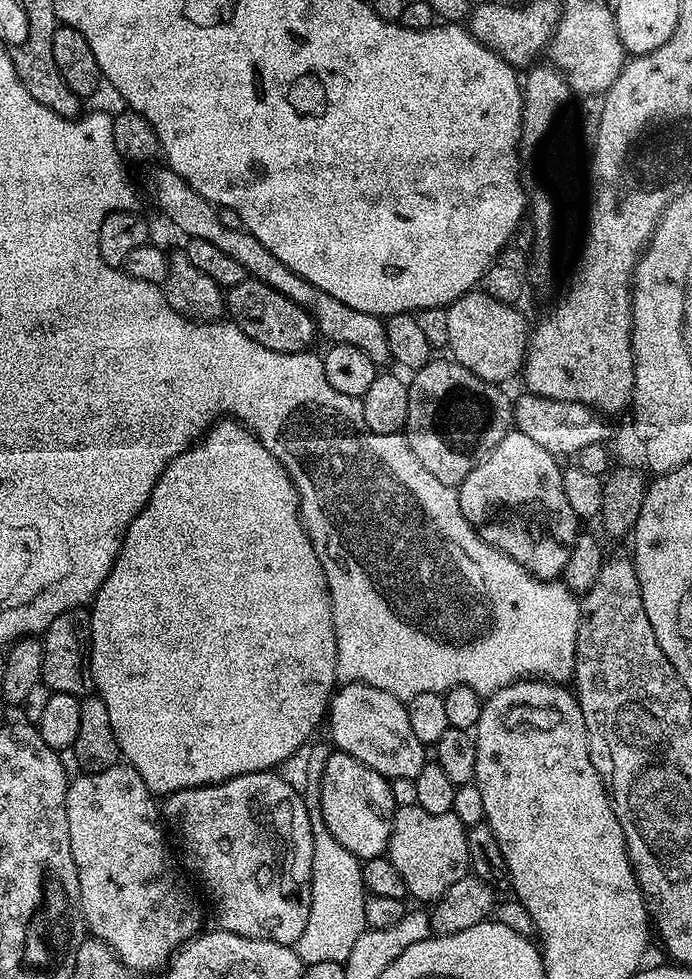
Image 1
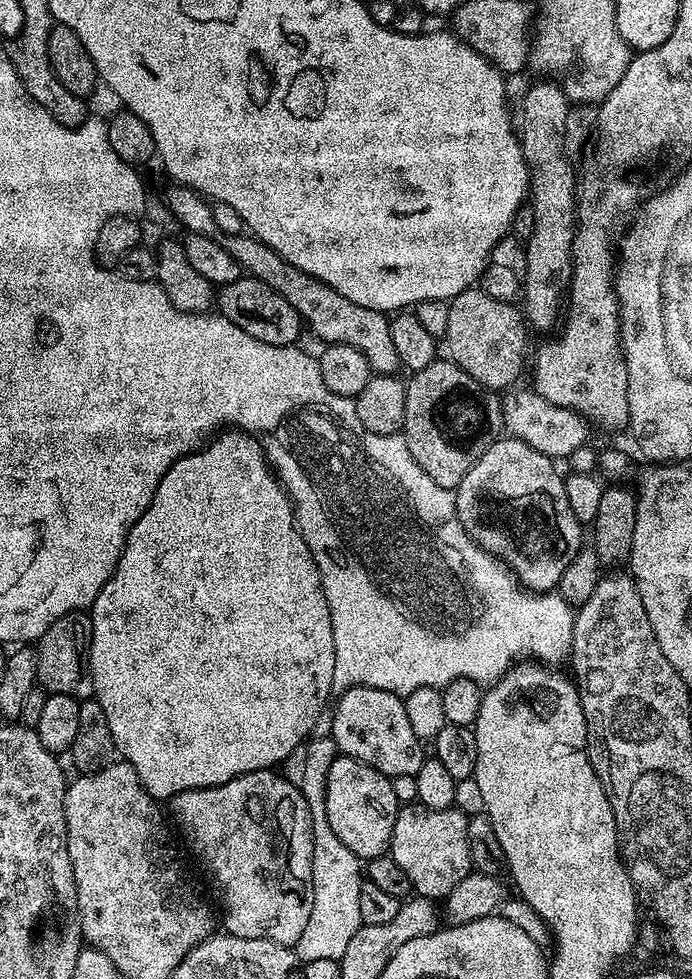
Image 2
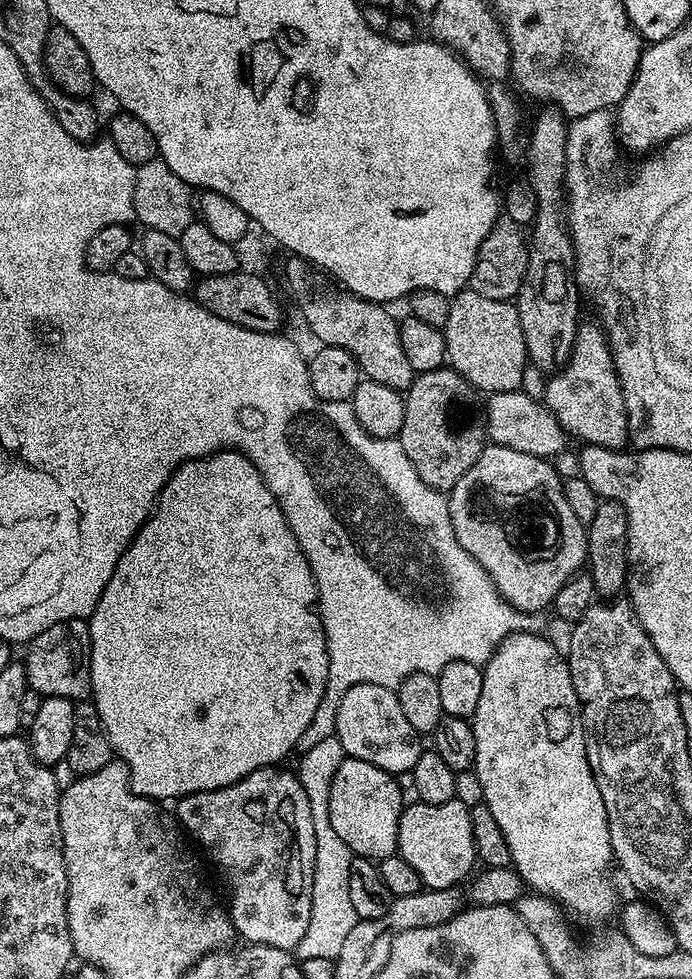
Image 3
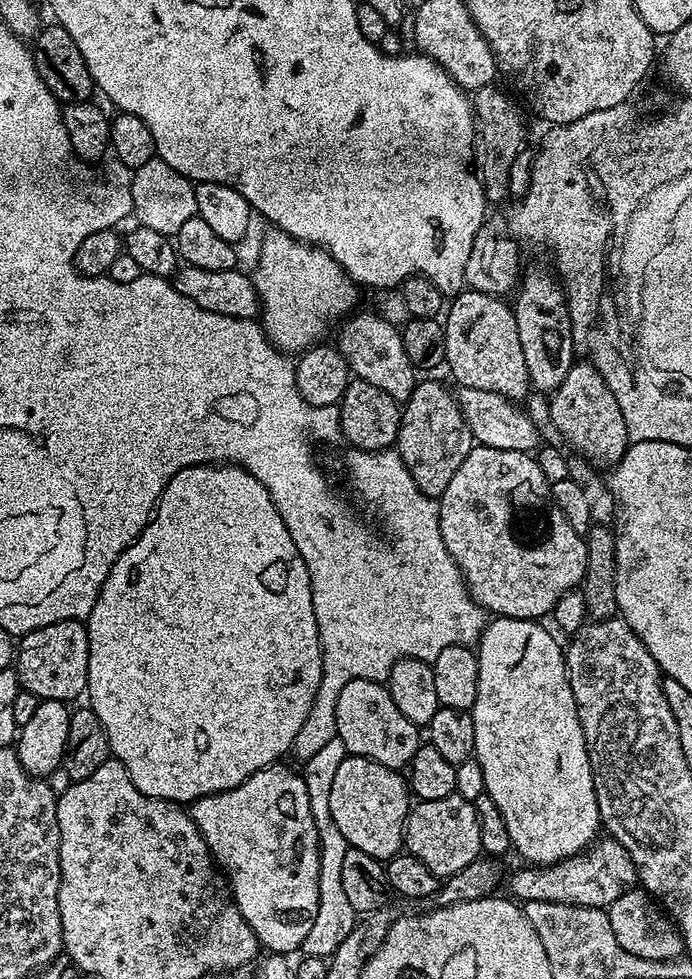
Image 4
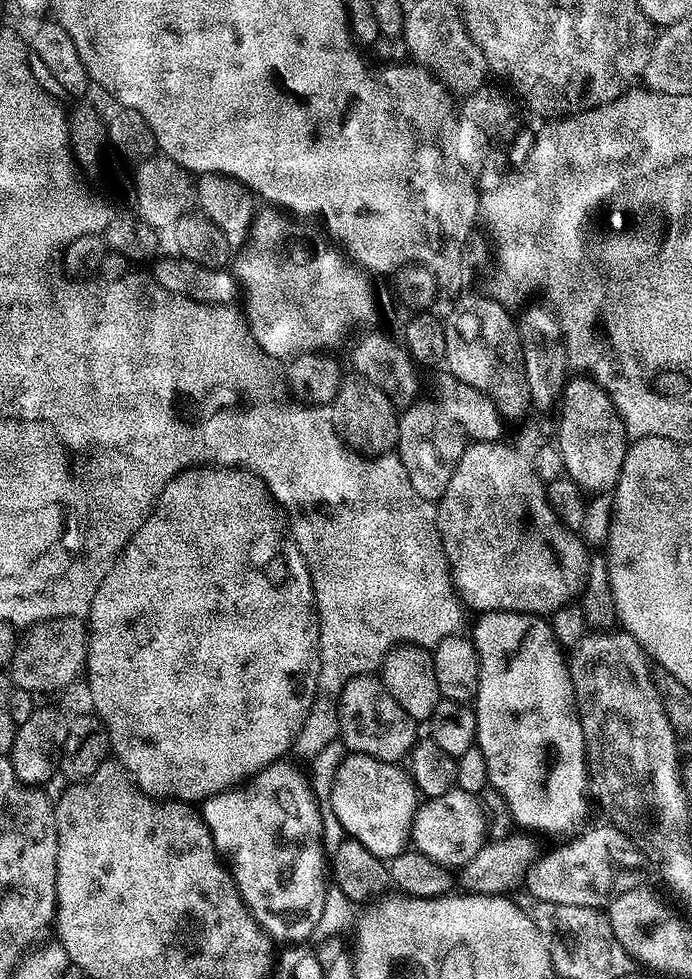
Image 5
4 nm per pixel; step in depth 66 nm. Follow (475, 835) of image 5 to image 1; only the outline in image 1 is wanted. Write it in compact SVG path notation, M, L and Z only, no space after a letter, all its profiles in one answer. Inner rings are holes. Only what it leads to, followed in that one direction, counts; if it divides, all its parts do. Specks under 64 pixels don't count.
M418 804L397 807L386 855L394 870L402 874L411 899L435 902L454 882L469 875L468 828L453 811L430 814Z

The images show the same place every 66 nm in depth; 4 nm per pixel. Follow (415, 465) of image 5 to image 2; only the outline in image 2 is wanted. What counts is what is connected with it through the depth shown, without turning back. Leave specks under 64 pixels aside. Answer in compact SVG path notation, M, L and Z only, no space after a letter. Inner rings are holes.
M437 358L430 366L426 366L426 370L418 370L407 377L406 418L404 419L402 435L406 446L410 446L410 454L414 454L414 462L418 462L418 466L422 466L422 470L426 474L430 474L430 478L434 478L434 482L438 482L438 486L455 490L462 482L462 478L466 478L468 471L476 465L482 453L501 435L503 423L504 410L501 397L495 391L481 386L474 378L470 378L470 374L466 374L466 370L462 370L457 364L453 364L451 359Z

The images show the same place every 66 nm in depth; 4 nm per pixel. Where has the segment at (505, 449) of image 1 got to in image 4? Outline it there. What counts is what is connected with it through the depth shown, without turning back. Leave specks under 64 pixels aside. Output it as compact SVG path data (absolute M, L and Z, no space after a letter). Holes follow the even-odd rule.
M473 446L458 466L450 486L438 498L442 542L464 575L464 582L485 613L519 620L547 617L558 598L583 581L587 568L585 537L570 526L566 514L552 500L549 481L544 479L540 461L524 450L502 450Z

